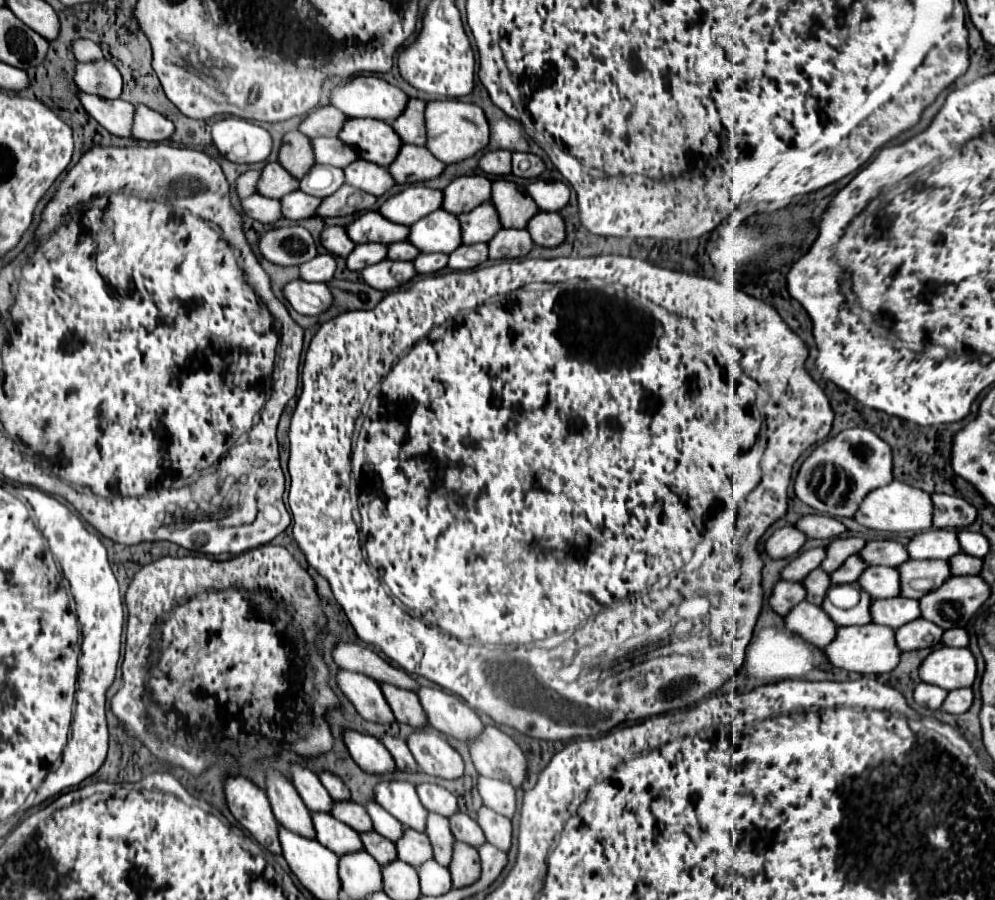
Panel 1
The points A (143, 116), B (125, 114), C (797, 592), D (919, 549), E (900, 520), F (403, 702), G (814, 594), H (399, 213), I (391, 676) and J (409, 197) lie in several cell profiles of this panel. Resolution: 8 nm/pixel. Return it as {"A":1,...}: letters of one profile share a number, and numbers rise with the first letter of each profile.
{"A":1,"B":2,"C":3,"D":4,"E":5,"F":6,"G":7,"H":8,"I":9,"J":8}

